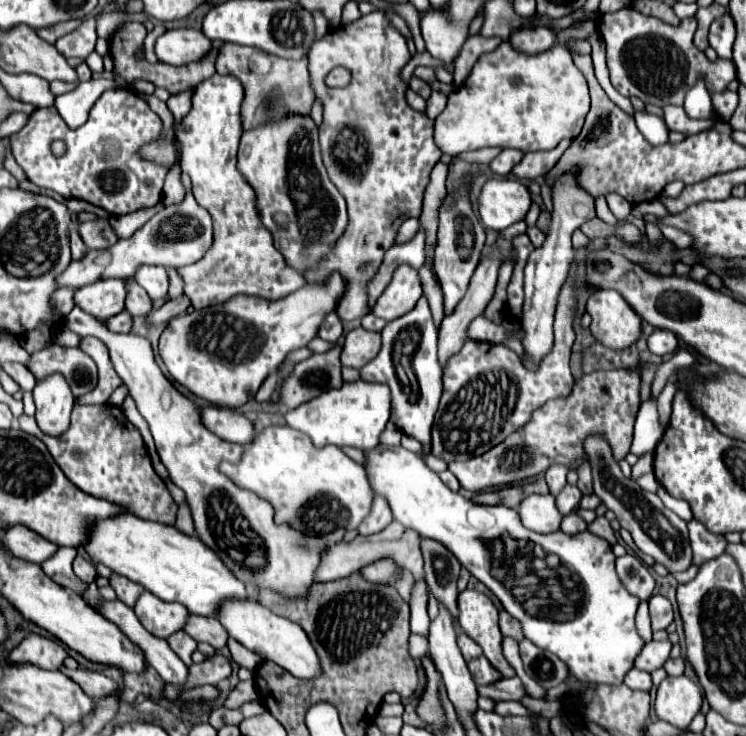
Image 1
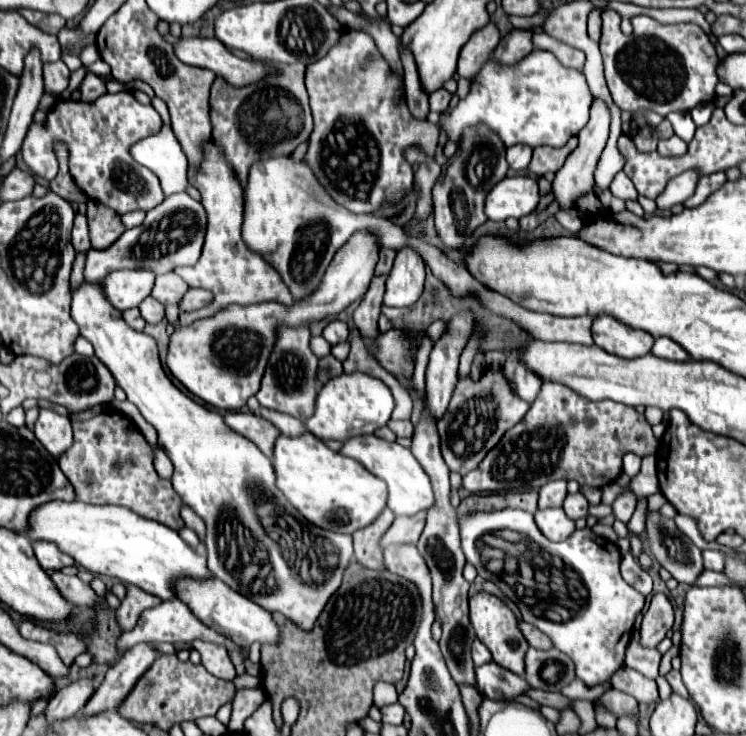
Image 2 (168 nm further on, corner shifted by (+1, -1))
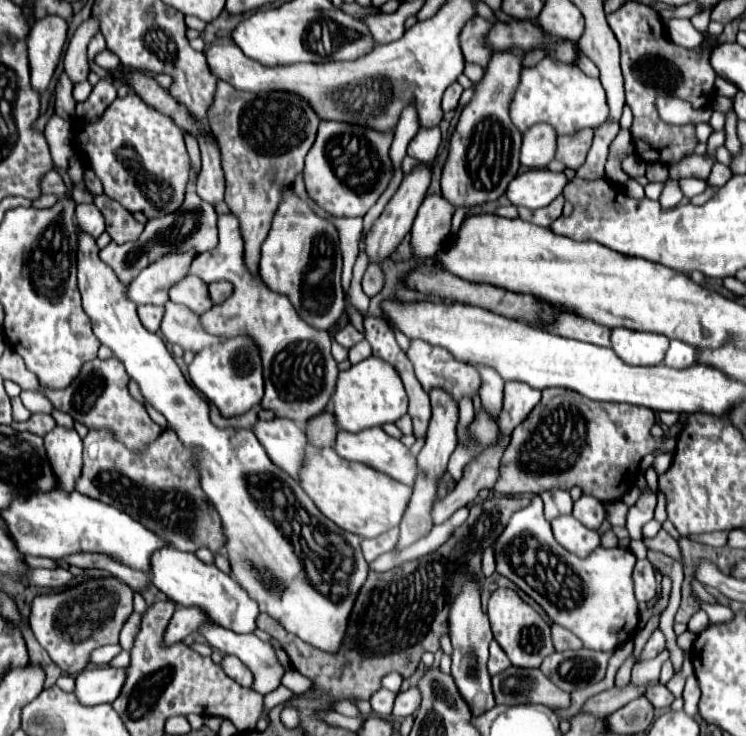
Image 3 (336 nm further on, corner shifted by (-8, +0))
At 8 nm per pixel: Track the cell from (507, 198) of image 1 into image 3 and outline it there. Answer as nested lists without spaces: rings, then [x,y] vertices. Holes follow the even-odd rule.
[[[527,170],[519,174],[507,188],[507,198],[515,206],[525,206],[531,210],[551,204],[565,188],[567,176],[563,172]]]

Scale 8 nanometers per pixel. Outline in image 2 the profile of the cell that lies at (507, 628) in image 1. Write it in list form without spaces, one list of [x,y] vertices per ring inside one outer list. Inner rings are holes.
[[[520,621],[520,631],[522,631],[522,635],[530,647],[538,647],[538,649],[550,649],[552,647],[552,643],[548,643],[548,637],[542,631],[538,631],[536,627],[532,627],[524,621]]]

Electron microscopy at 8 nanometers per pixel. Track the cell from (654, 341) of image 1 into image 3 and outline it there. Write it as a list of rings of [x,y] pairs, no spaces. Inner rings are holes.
[[[671,340],[671,346],[665,356],[665,366],[685,370],[693,364],[695,364],[695,346],[679,342],[679,340]]]

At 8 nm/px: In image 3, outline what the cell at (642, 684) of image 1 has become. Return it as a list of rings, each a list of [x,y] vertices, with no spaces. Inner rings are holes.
[[[663,684],[649,688],[647,690],[647,698],[649,698],[649,702],[653,702],[655,708],[667,708],[673,702],[673,694]]]

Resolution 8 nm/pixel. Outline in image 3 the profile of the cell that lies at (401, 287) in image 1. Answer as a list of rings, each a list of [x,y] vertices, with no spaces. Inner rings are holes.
[[[429,194],[423,200],[411,230],[411,246],[417,260],[431,260],[443,248],[451,230],[453,212],[453,204],[441,194]]]

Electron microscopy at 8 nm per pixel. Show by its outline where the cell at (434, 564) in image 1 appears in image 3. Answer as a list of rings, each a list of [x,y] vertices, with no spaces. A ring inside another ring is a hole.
[[[465,582],[461,594],[455,598],[451,612],[449,612],[449,636],[453,642],[453,666],[451,676],[461,692],[461,698],[467,702],[471,716],[479,716],[495,706],[493,692],[491,692],[491,676],[487,672],[487,658],[489,658],[489,642],[493,640],[491,626],[487,614],[481,610],[479,602],[481,588],[477,582]]]

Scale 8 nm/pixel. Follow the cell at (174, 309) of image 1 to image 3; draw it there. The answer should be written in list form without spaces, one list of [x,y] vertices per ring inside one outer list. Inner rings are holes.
[[[219,280],[219,282],[209,284],[209,294],[213,298],[213,304],[225,302],[225,298],[229,298],[231,292],[233,292],[233,286],[229,282],[225,282],[225,280]]]

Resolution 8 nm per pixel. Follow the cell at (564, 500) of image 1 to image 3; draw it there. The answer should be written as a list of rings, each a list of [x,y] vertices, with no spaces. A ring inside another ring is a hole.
[[[581,496],[575,504],[573,504],[573,516],[587,526],[589,530],[599,530],[601,522],[605,520],[605,508],[603,504],[593,498],[593,496]]]

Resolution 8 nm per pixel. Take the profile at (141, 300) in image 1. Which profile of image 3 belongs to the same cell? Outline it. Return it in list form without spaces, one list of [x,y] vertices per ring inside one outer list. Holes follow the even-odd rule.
[[[175,302],[165,304],[161,332],[167,342],[179,344],[183,350],[191,350],[193,354],[199,354],[207,346],[225,342],[225,338],[213,336],[203,330],[199,314],[195,314],[193,310],[185,308],[181,304],[175,304]]]

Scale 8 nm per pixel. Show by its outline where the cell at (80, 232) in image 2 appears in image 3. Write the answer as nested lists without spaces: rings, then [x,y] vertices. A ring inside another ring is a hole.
[[[77,204],[75,216],[77,216],[77,224],[81,226],[81,230],[93,234],[93,238],[99,238],[105,232],[103,214],[99,212],[95,204]]]

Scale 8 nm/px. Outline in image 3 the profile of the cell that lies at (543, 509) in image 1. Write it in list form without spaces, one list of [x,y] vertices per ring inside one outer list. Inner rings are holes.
[[[563,516],[551,522],[555,540],[579,558],[587,558],[599,546],[599,534],[581,526],[573,516]]]

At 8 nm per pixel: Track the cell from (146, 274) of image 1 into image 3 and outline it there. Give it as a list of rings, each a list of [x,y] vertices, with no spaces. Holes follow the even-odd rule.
[[[197,276],[183,278],[177,286],[173,286],[173,290],[169,290],[169,296],[173,302],[183,304],[197,314],[203,314],[203,312],[211,310],[211,306],[213,306],[213,302],[209,298],[207,282],[203,282]]]

